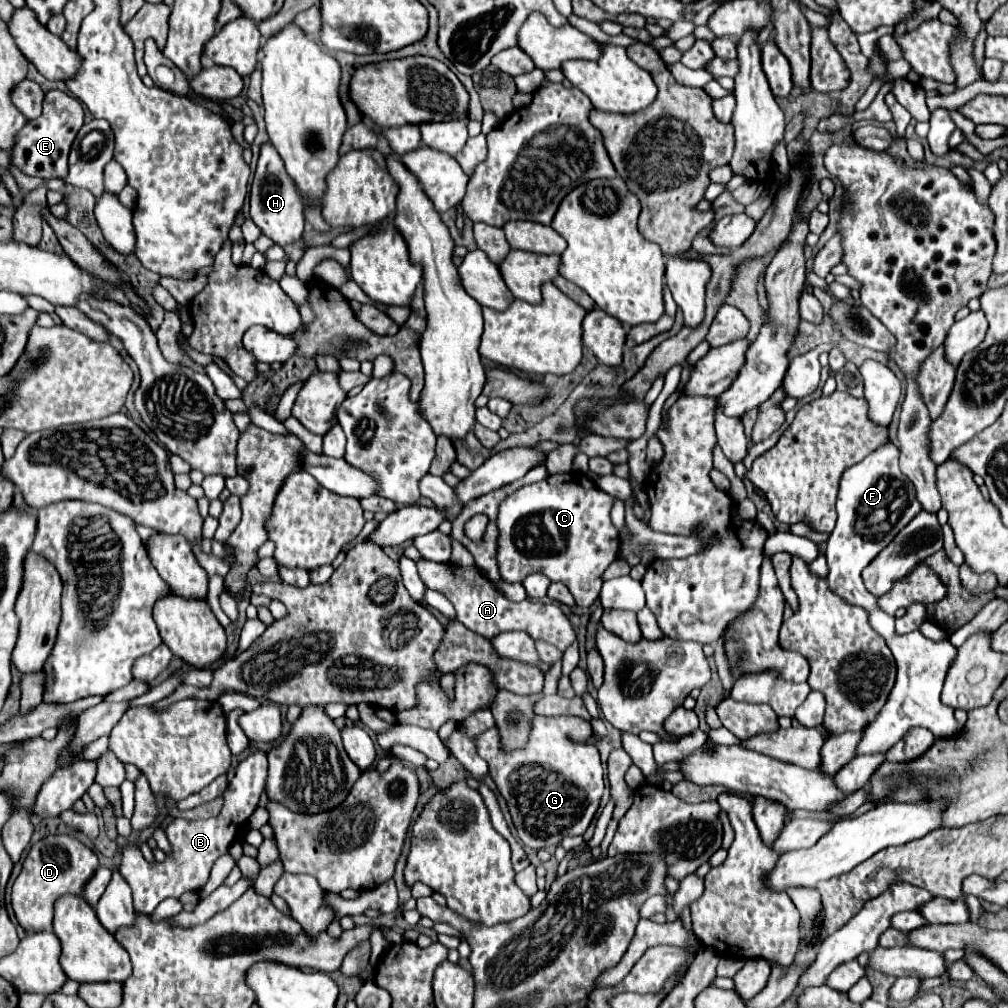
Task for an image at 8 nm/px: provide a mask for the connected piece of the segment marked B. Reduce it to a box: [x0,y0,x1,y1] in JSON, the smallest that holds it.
[121,751,267,913]

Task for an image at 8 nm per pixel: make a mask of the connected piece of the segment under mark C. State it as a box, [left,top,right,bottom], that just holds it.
[499,473,619,607]

